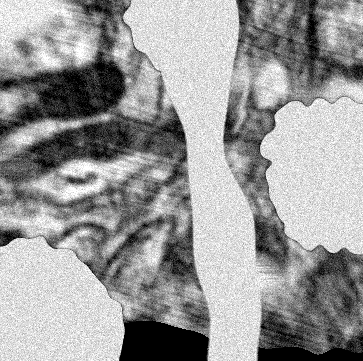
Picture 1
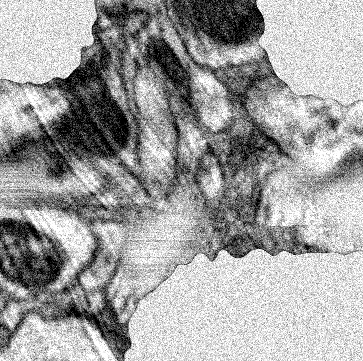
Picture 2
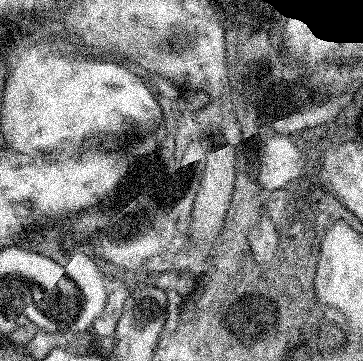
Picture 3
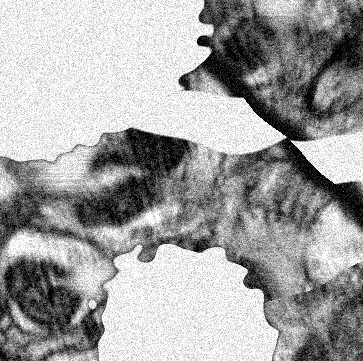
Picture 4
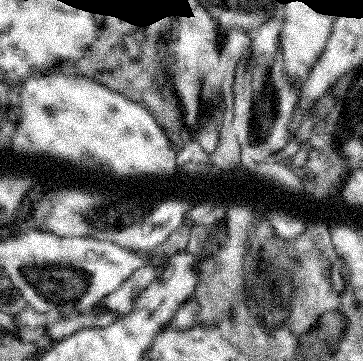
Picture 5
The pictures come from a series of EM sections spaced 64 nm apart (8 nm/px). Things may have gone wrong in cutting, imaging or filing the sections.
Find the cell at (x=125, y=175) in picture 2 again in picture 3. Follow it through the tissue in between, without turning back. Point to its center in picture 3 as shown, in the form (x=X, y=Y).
(x=180, y=255)

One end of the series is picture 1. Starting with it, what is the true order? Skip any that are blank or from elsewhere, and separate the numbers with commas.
1, 5, 4, 3, 2

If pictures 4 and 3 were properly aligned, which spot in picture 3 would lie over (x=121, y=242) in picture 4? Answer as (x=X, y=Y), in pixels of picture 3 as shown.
(x=117, y=264)

